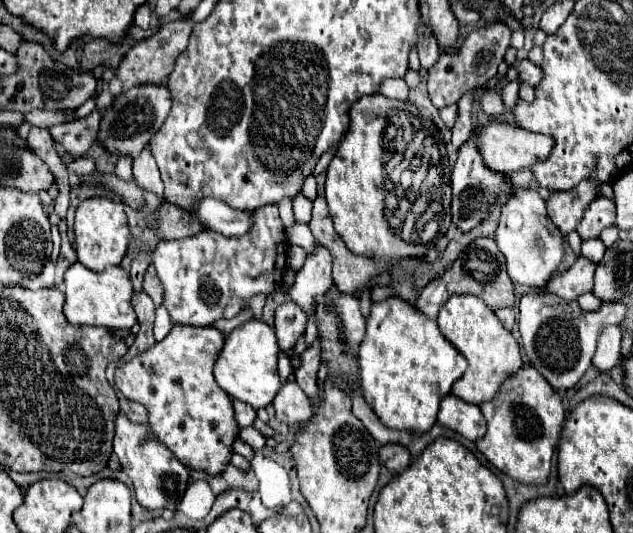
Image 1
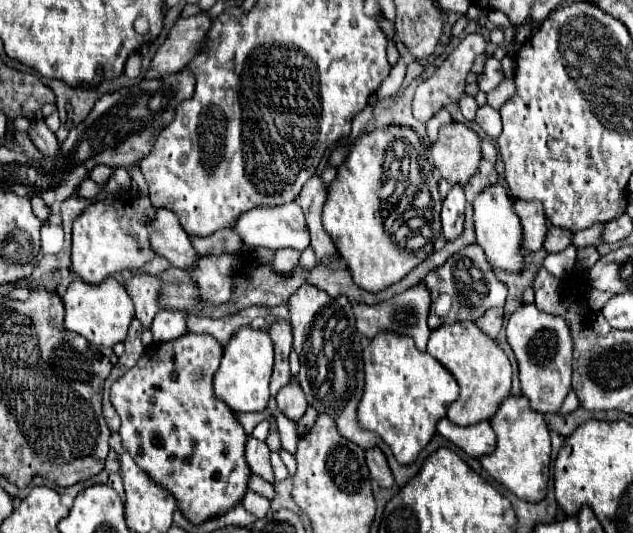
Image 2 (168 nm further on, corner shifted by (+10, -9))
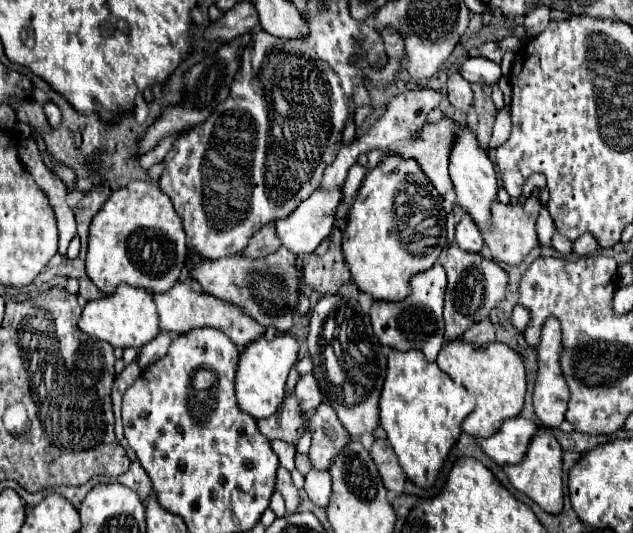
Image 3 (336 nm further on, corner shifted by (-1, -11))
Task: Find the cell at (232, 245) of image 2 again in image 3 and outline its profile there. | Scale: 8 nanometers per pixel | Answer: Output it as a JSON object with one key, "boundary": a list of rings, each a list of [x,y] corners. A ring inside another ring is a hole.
{"boundary":[[[266,224],[264,228],[260,228],[252,238],[248,248],[244,248],[242,256],[250,256],[250,258],[262,258],[268,256],[268,252],[276,252],[276,248],[280,248],[280,240],[276,236],[276,226],[274,224]]]}

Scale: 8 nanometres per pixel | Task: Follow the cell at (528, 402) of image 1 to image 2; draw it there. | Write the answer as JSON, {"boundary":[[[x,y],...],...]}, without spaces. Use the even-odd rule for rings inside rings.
{"boundary":[[[509,394],[489,422],[497,436],[497,446],[491,454],[479,456],[483,470],[489,476],[493,476],[499,484],[509,488],[517,498],[525,502],[543,500],[549,480],[549,462],[551,462],[551,438],[545,416],[537,414],[529,406],[529,400],[523,394],[519,396]]]}

